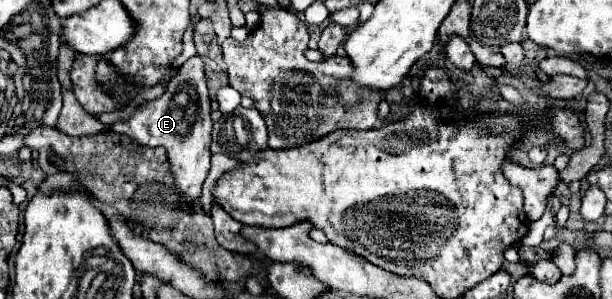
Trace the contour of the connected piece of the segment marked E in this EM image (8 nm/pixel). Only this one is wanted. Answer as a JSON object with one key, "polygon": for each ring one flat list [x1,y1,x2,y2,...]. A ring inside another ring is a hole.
{"polygon":[[201,56,189,58,175,78,169,82,165,94,153,104,143,104,137,112,109,126,109,130,127,134,141,146,163,146,167,150,169,172,175,178,175,190,185,198,185,204,191,208,201,198,201,186,209,172,209,146,211,146,211,100,205,82,203,60]]}

